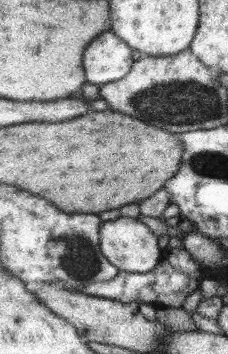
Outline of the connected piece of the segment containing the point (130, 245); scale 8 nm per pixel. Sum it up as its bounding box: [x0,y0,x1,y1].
[99,216,164,274]

